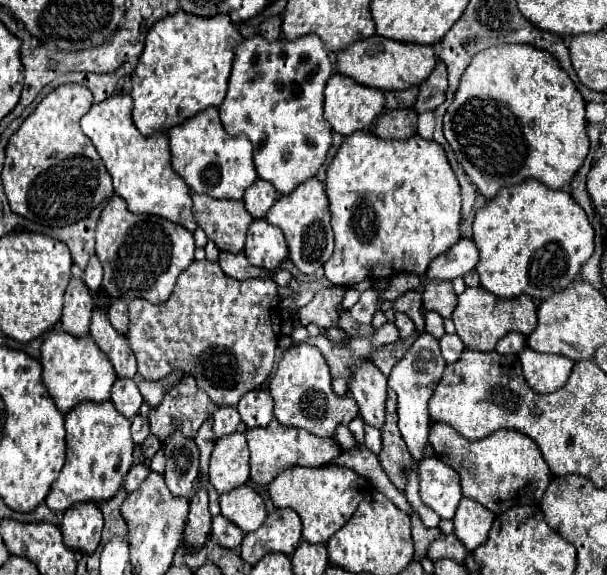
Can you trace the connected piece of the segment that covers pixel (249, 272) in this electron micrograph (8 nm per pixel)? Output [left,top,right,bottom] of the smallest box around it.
[218,253,274,279]

